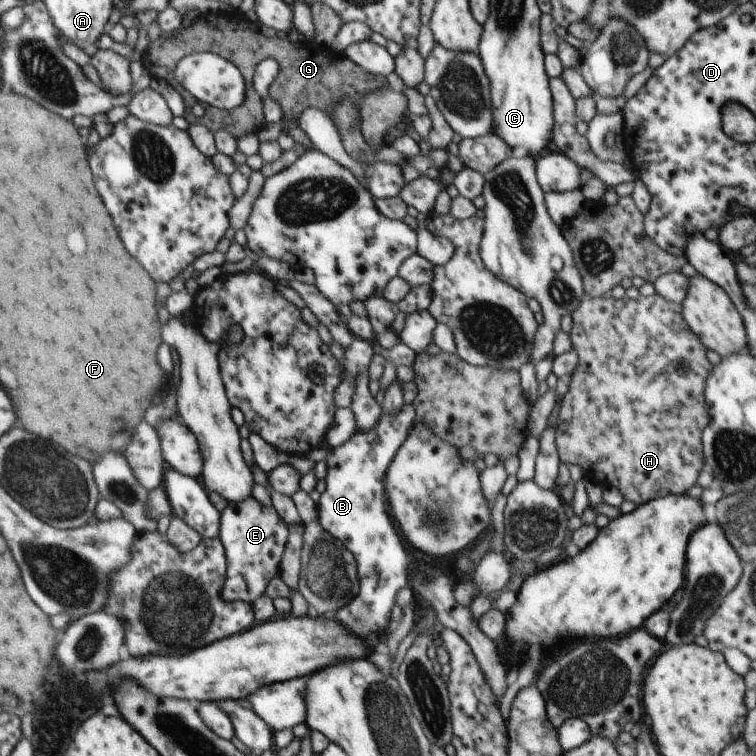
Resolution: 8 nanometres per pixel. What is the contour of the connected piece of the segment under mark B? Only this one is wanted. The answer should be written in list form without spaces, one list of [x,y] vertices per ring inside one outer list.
[[[412,403],[403,404],[402,410],[398,410],[396,414],[386,414],[382,412],[378,424],[370,430],[357,431],[348,442],[338,446],[337,448],[327,447],[310,451],[308,458],[314,460],[314,463],[324,460],[326,462],[326,491],[321,494],[320,502],[317,510],[319,511],[319,524],[332,537],[340,540],[354,554],[357,563],[357,574],[360,582],[358,597],[348,606],[344,606],[338,612],[338,618],[344,620],[344,626],[350,628],[354,634],[360,637],[366,637],[371,633],[382,634],[388,632],[391,628],[391,609],[393,608],[396,595],[408,584],[408,567],[409,559],[400,542],[400,536],[396,534],[388,510],[386,508],[387,498],[385,496],[385,488],[382,481],[385,480],[389,465],[392,463],[396,452],[408,438],[410,427],[415,423],[416,410]]]

